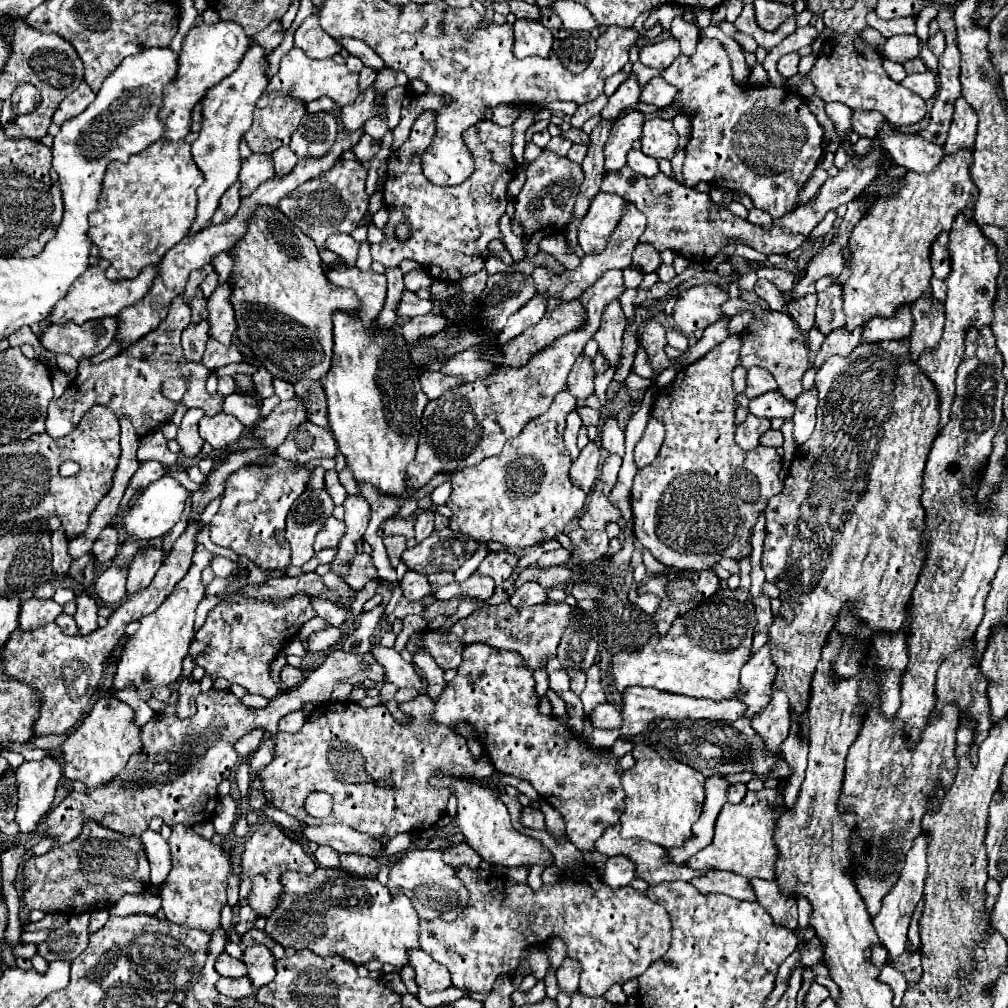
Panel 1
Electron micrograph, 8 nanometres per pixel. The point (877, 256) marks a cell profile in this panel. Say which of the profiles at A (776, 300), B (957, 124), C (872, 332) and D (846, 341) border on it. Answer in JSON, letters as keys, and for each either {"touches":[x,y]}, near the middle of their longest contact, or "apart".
{"A":"apart","B":{"touches":[958,149]},"C":{"touches":[886,315]},"D":{"touches":[853,328]}}

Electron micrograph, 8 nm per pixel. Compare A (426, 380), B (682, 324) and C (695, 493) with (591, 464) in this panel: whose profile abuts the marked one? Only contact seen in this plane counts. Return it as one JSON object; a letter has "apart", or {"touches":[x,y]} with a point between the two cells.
{"A":"apart","B":"apart","C":"apart"}

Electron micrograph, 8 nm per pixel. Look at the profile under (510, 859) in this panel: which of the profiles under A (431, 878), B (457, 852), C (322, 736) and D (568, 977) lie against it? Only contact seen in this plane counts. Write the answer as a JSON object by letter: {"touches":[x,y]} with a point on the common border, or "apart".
{"A":"apart","B":{"touches":[474,850]},"C":{"touches":[448,776]},"D":"apart"}

